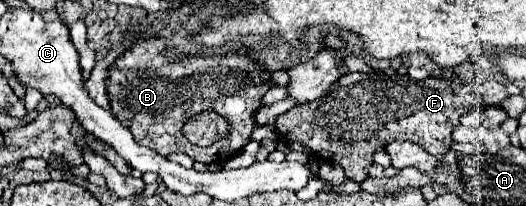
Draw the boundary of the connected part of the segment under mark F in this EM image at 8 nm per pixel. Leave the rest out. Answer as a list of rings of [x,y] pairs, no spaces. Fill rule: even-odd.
[[[346,73],[324,97],[292,107],[280,115],[274,125],[282,139],[300,143],[320,159],[340,165],[348,179],[362,183],[374,163],[372,155],[376,149],[392,141],[414,141],[430,155],[448,153],[454,143],[452,129],[458,125],[458,119],[468,113],[468,109],[476,103],[496,105],[506,97],[506,87],[496,81],[474,85],[440,77],[414,81],[408,75],[398,73]]]

